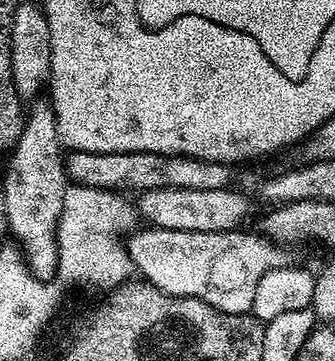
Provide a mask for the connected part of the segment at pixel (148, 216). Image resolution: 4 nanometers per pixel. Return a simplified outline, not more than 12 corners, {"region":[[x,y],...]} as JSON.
{"region":[[155,188],[136,197],[154,228],[232,232],[249,200],[223,190]]}

